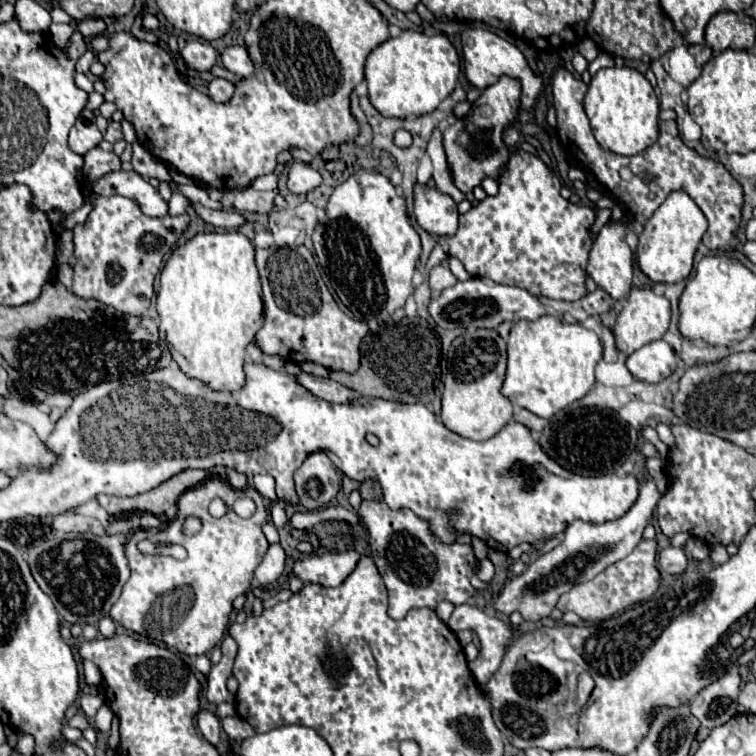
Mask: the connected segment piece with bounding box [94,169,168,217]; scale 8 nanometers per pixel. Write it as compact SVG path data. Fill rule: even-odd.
M134 169L132 171L116 171L100 177L94 183L96 195L124 195L134 197L140 205L144 215L150 217L166 217L168 215L168 201L164 201L156 187L152 187L146 179L142 179Z

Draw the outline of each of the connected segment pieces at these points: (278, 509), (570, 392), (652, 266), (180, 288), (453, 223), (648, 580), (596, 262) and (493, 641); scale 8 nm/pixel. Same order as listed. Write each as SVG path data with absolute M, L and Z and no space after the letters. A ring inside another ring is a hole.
M278 501L272 503L272 511L270 511L270 515L272 515L272 521L274 521L276 527L286 527L286 525L288 525L288 515L286 515L284 507L282 507Z
M550 315L532 323L518 321L512 325L508 337L508 369L502 393L506 393L514 405L550 419L570 403L586 397L594 385L594 369L600 359L602 345L598 335L580 323L562 325Z
M672 191L640 233L636 257L642 273L648 275L654 283L678 283L686 279L692 271L694 253L706 229L708 221L700 207L684 191Z
M200 233L176 249L162 269L160 289L156 293L160 315L159 336L165 341L180 371L190 379L200 379L212 391L240 391L244 385L244 353L264 323L262 287L254 265L254 247L240 233Z
M416 183L414 185L414 217L422 229L438 237L454 235L458 229L458 209L456 201L440 193L436 187Z
M640 541L630 555L626 555L624 559L606 567L592 581L574 585L568 593L564 593L558 599L556 607L564 613L574 611L584 621L604 621L608 617L614 617L616 613L626 611L628 607L632 607L636 603L650 599L660 585L660 573L656 569L656 553L658 553L656 541Z
M620 221L606 223L592 245L588 275L600 289L624 301L632 289L632 251L626 243L626 227Z
M472 603L456 605L454 613L448 619L448 627L452 631L472 629L478 635L480 657L474 659L474 665L470 665L470 671L476 677L476 681L480 685L484 685L484 681L488 681L488 677L492 677L498 671L498 667L508 651L510 639L514 637L514 629L508 627L498 617L486 615L484 609L472 605Z

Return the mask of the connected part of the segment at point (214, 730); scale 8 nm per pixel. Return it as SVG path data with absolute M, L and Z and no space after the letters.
M202 709L198 713L198 729L202 731L202 735L212 743L212 745L218 745L218 735L220 735L220 719L208 711L208 709Z

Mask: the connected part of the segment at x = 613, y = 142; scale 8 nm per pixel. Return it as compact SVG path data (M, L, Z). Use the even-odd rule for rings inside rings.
M630 67L600 69L590 85L584 99L584 109L590 119L596 141L602 149L618 155L638 155L650 147L658 137L658 97L648 79Z

